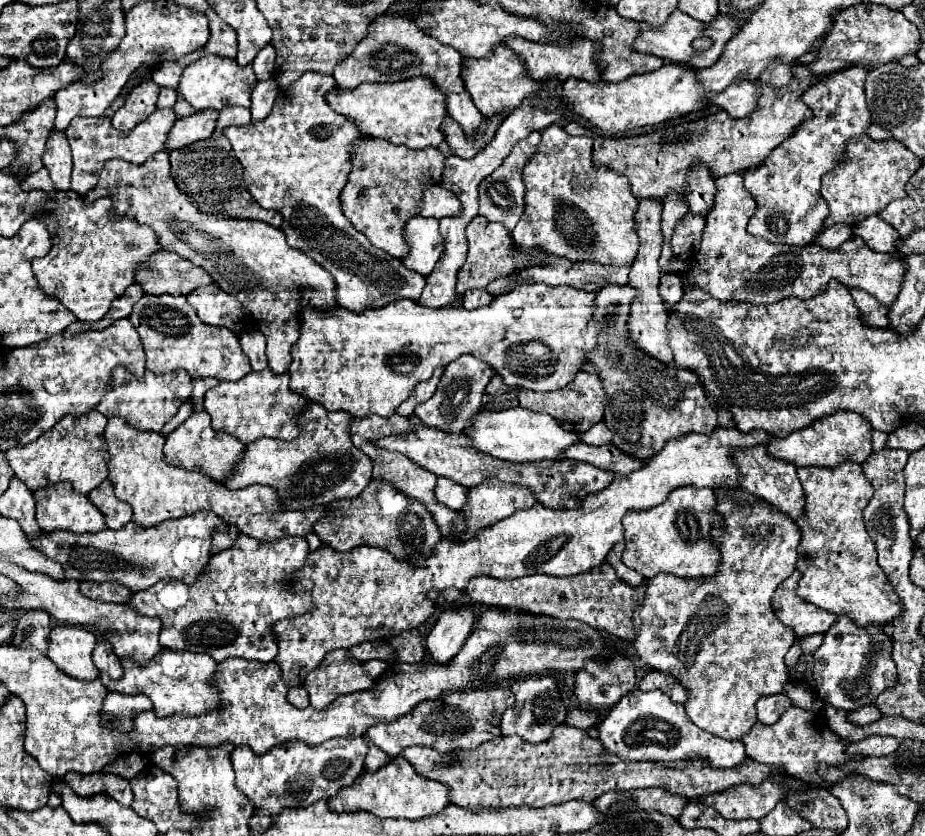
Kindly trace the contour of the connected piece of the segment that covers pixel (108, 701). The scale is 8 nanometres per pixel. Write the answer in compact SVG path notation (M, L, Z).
M107 693L101 713L103 713L103 723L109 721L109 717L117 719L123 731L129 731L131 721L135 715L143 711L151 711L151 701L145 695L121 695L121 693Z

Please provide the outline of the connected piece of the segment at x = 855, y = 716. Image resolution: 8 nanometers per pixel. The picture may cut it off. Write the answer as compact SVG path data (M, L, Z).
M867 705L867 707L859 707L855 711L849 711L847 713L847 721L851 721L853 725L857 727L865 727L877 719L881 719L881 711L875 707L875 705Z

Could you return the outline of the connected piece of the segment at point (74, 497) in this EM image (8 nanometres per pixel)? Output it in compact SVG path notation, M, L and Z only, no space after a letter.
M53 483L47 487L35 489L33 499L35 499L35 519L43 531L65 529L73 533L95 533L105 529L103 515L99 513L99 509L85 495L73 493L71 483Z

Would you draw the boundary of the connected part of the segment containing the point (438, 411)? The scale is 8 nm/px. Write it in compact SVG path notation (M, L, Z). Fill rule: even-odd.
M471 355L451 361L441 375L435 395L429 401L417 405L415 415L429 427L437 427L447 433L461 433L469 425L469 419L481 409L481 397L487 383L491 381L491 375L495 375L495 369Z

